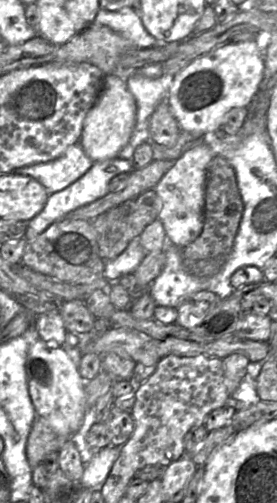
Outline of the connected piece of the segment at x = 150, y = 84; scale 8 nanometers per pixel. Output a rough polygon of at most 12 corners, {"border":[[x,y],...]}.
{"border":[[173,76],[127,78],[136,100],[133,133],[118,158],[131,160],[150,141],[150,117],[166,99]]}

